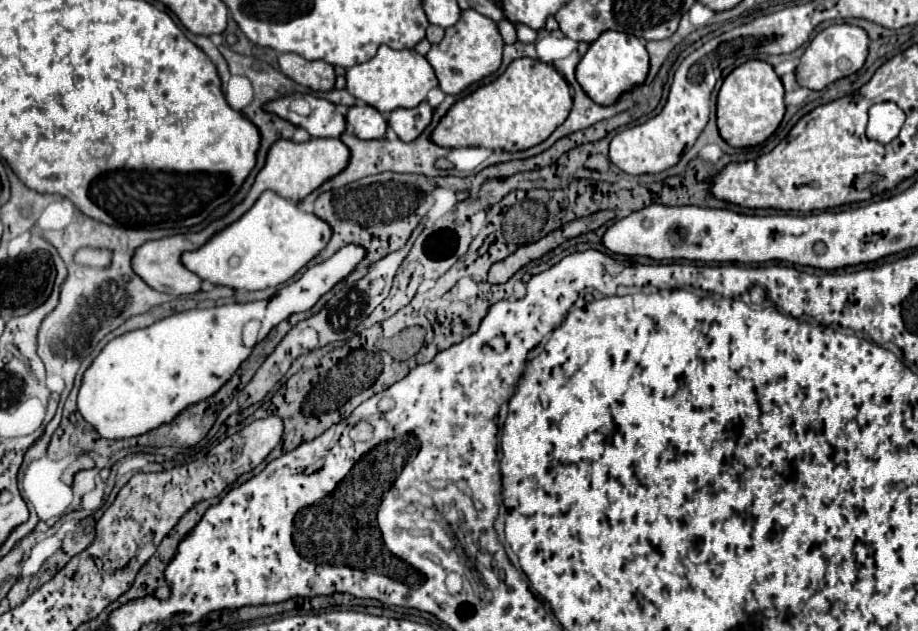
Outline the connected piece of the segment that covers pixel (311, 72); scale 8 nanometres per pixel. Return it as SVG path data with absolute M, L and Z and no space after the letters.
M281 53L279 65L281 71L299 85L321 93L335 89L335 69L325 61L307 61L297 53Z

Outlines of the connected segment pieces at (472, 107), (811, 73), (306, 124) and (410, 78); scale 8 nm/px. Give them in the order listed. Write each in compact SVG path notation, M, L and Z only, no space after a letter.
M529 57L515 59L503 75L459 99L435 127L431 141L457 147L487 147L503 151L525 151L543 143L571 113L573 99L565 77L551 65Z
M849 23L831 25L831 27L823 29L823 31L819 31L811 39L809 47L805 49L805 53L801 55L799 65L795 69L797 83L801 87L811 89L811 91L821 91L827 85L857 73L865 65L867 53L869 53L869 37L867 37L865 29L861 29L857 25L849 25Z
M295 95L277 99L269 105L265 105L265 109L269 109L271 113L277 113L279 117L287 119L289 123L293 123L297 127L307 129L311 137L341 137L345 133L347 119L345 119L345 115L335 111L335 105L331 101L313 97L313 95L303 95L303 99L311 105L311 115L303 117L289 109L293 99L295 99Z
M381 45L371 61L347 69L347 91L353 93L355 99L375 107L383 115L395 109L417 107L419 103L427 101L427 93L433 87L439 87L435 69L429 65L429 61L423 55L411 49L395 51L387 45Z

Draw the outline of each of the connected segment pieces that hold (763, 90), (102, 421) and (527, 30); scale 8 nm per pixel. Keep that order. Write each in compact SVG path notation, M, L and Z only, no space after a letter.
M747 61L725 77L717 95L717 125L731 147L753 147L775 133L785 115L785 89L773 67L765 61Z
M221 305L213 309L193 309L175 313L145 329L129 331L121 337L115 337L105 345L105 349L85 371L77 399L79 413L105 439L139 437L149 433L151 429L171 423L189 405L213 397L247 359L247 347L241 345L241 327L233 325L231 321L233 305Z
M515 25L517 29L518 41L523 43L534 43L537 38L537 32L527 25Z

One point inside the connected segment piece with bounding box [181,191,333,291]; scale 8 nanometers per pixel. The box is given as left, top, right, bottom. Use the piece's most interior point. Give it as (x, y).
(271, 242)

